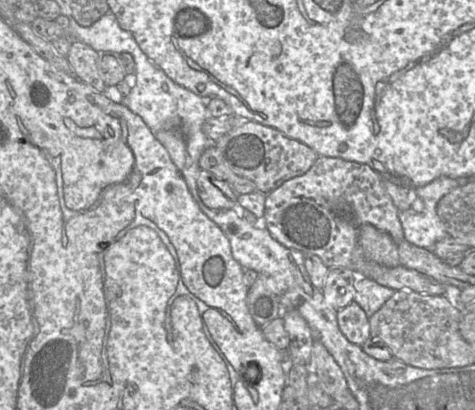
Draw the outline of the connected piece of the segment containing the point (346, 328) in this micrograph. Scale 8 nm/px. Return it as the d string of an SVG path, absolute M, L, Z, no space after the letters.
M355 301L337 311L337 322L344 336L354 344L361 346L371 337L369 317Z

